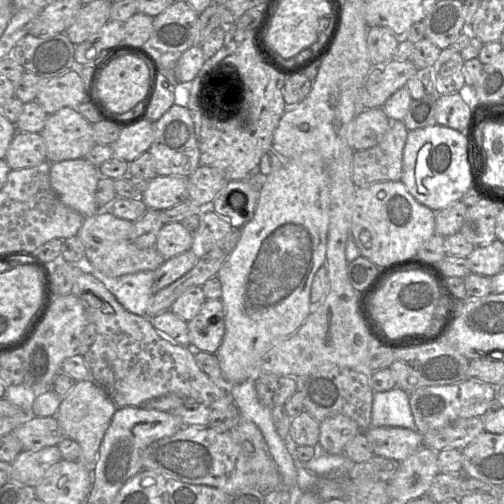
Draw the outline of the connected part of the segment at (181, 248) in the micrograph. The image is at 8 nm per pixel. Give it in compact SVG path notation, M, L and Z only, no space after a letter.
M181 222L164 224L158 233L155 247L166 260L190 250L193 233Z

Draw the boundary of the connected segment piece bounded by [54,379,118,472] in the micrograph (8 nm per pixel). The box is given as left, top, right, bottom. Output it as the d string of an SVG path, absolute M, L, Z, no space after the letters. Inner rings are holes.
M92 379L78 381L62 400L56 415L64 438L75 440L81 447L79 461L93 472L99 448L112 417L117 410L116 404L107 391Z

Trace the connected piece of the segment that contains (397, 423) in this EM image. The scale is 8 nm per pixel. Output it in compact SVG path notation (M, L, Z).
M399 387L374 392L371 427L416 429L410 407L410 393Z

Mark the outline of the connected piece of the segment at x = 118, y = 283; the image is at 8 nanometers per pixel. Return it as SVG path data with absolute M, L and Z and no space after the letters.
M144 270L118 277L98 277L126 310L139 316L146 316L146 308L154 294L154 271Z

